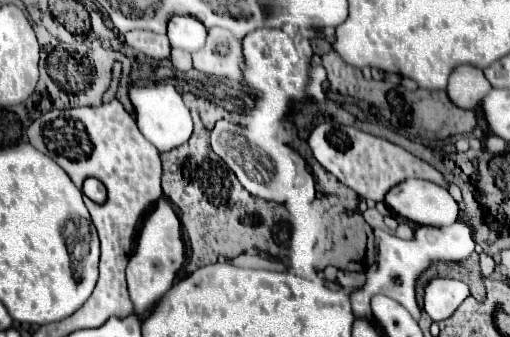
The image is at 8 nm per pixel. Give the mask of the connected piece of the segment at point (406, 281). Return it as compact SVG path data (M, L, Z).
M456 222L452 226L436 228L432 226L421 225L422 236L426 238L418 238L420 234L414 232L414 236L410 240L398 238L396 234L390 232L390 228L382 230L382 228L374 228L374 238L376 238L376 262L370 268L370 272L366 272L366 278L380 278L380 274L394 274L394 288L396 288L396 302L400 302L410 314L414 314L414 318L420 316L420 308L416 304L416 282L420 278L422 272L426 272L434 262L462 262L466 260L472 252L474 252L474 238L472 238L472 230L466 222Z

